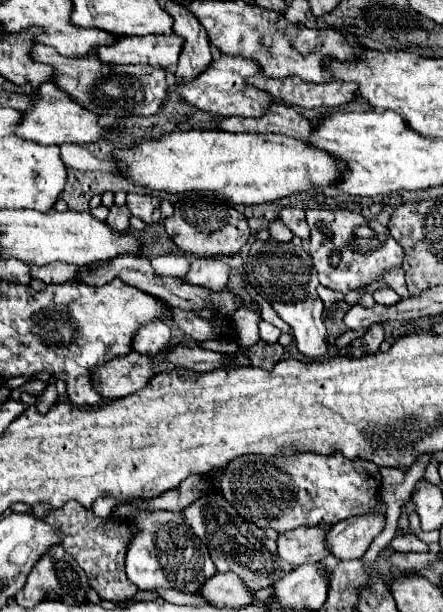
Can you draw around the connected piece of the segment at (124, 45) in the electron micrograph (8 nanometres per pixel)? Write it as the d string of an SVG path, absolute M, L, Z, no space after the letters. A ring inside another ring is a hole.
M177 34L117 38L111 46L99 46L97 56L105 64L149 64L175 70L183 40Z

